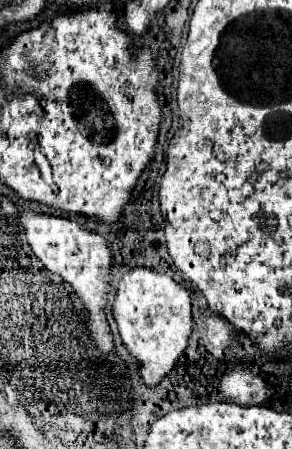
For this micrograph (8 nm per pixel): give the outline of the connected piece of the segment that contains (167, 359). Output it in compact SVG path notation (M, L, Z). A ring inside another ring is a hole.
M139 267L123 275L117 287L113 315L125 347L139 367L143 385L153 389L185 353L189 335L193 331L191 293L171 277Z

